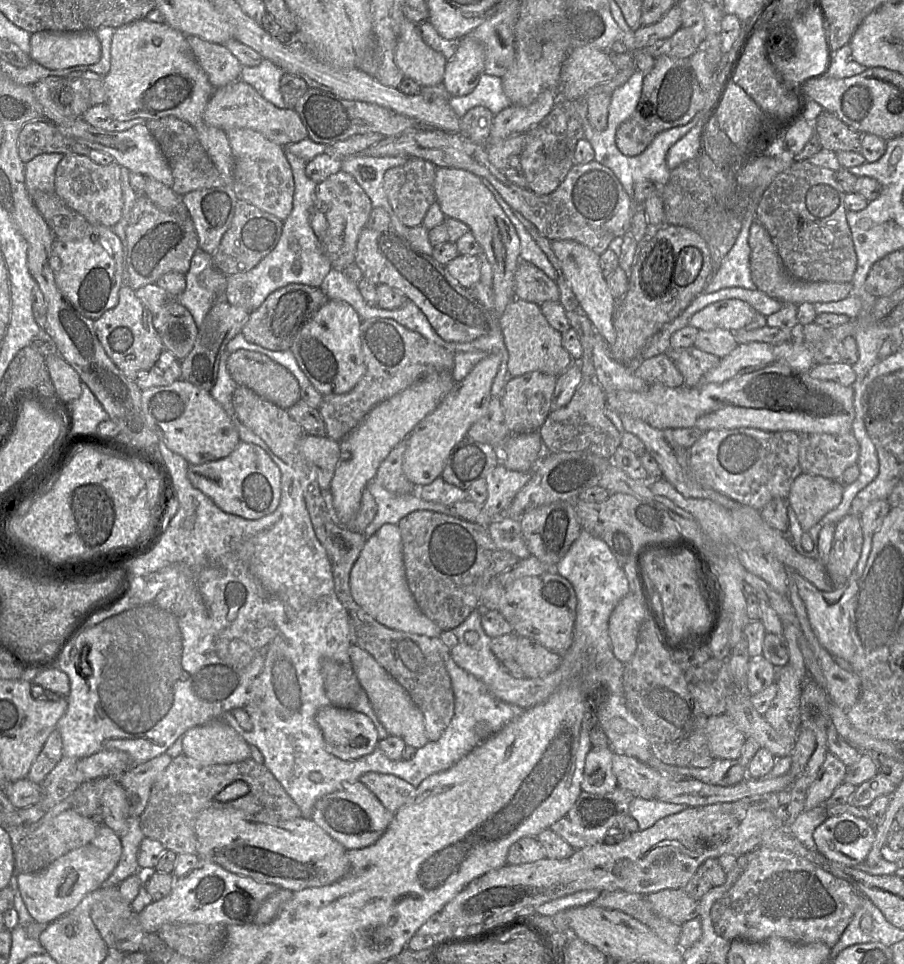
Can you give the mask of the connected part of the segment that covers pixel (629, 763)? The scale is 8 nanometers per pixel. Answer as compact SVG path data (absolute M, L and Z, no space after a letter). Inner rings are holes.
M614 752L612 770L617 778L617 786L634 796L656 799L656 793L663 775L656 769L635 757Z

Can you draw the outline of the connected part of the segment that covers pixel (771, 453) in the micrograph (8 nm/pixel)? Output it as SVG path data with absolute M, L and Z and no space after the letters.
M713 429L701 435L688 449L688 455L690 469L700 484L758 510L775 498L786 499L793 482L802 473L799 434L794 431Z

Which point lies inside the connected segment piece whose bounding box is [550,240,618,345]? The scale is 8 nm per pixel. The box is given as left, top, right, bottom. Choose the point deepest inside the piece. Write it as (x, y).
(580, 266)

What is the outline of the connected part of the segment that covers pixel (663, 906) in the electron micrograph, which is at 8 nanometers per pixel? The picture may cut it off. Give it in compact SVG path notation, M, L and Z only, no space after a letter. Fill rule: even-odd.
M663 889L646 897L656 913L675 924L683 925L699 916L699 901L689 897L683 889Z

